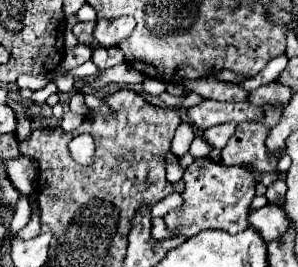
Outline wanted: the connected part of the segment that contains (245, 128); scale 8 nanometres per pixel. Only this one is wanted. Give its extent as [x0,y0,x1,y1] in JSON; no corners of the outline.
[222,106,282,182]

